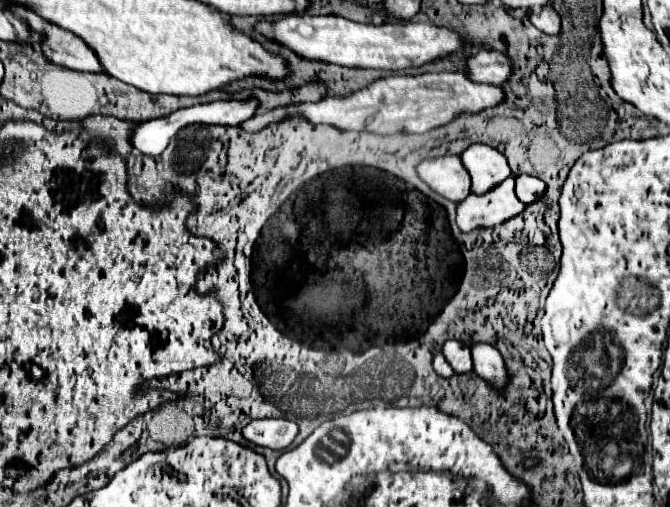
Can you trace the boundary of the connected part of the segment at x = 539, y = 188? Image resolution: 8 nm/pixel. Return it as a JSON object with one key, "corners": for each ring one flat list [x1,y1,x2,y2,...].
{"corners":[[517,176,517,198,523,202,523,204,533,204,537,202,543,194,545,194,545,182,535,178,535,176]]}

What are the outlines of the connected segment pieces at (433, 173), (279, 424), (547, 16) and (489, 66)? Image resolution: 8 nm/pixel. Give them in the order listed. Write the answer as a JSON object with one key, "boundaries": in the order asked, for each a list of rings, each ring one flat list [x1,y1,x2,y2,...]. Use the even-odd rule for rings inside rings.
{"boundaries":[[[443,156,423,160,417,166,421,180,425,180,437,194,459,204,471,192,471,178,461,164,459,156]],[[263,418,253,420,243,428,243,438,255,446,271,448,271,450,285,450,297,436,299,428,291,420,283,418]],[[549,6,529,12,529,20,531,20,531,24,533,24,535,28,539,28,539,30,545,32,545,34,557,34,559,28,561,28,561,18,559,18,559,14,557,14,553,8,549,8]],[[479,50,475,56,467,60,467,72,471,74,469,78,475,82,501,86,511,78,513,64,511,58,503,52]]]}

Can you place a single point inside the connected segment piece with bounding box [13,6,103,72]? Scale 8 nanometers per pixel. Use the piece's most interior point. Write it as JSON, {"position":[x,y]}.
{"position":[64,48]}

